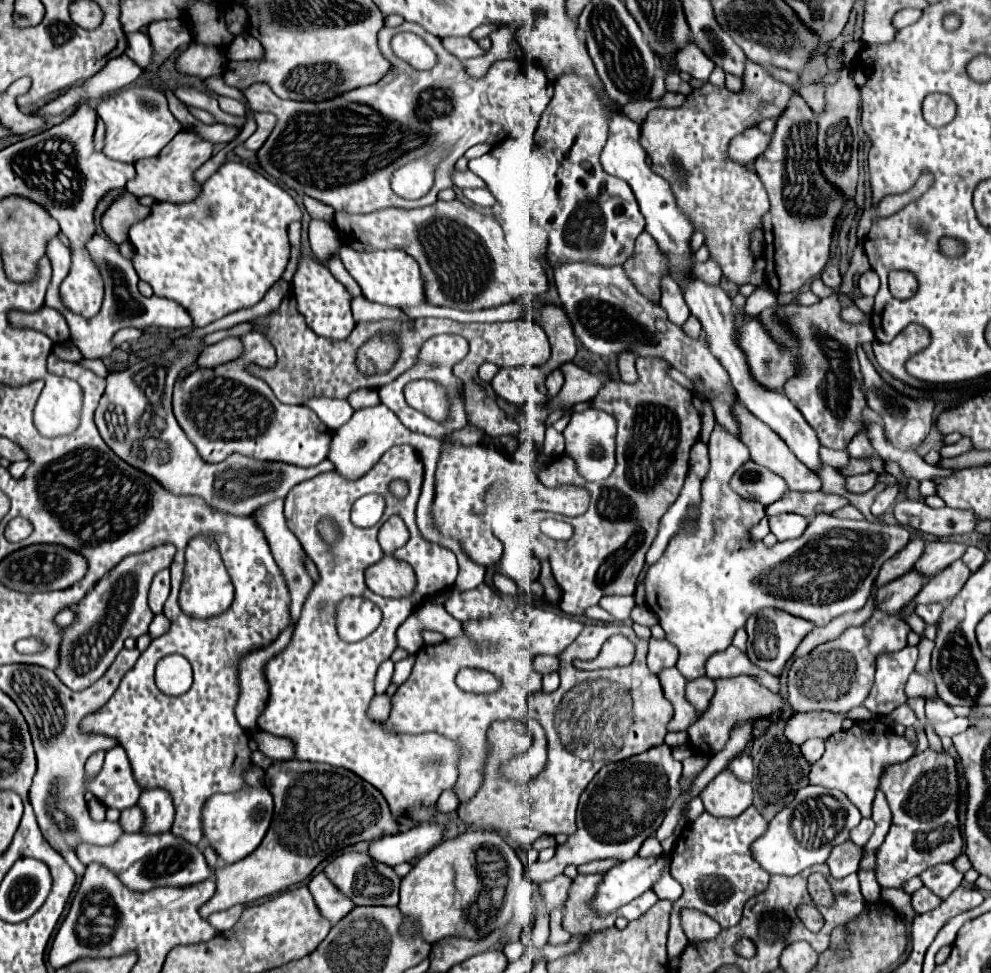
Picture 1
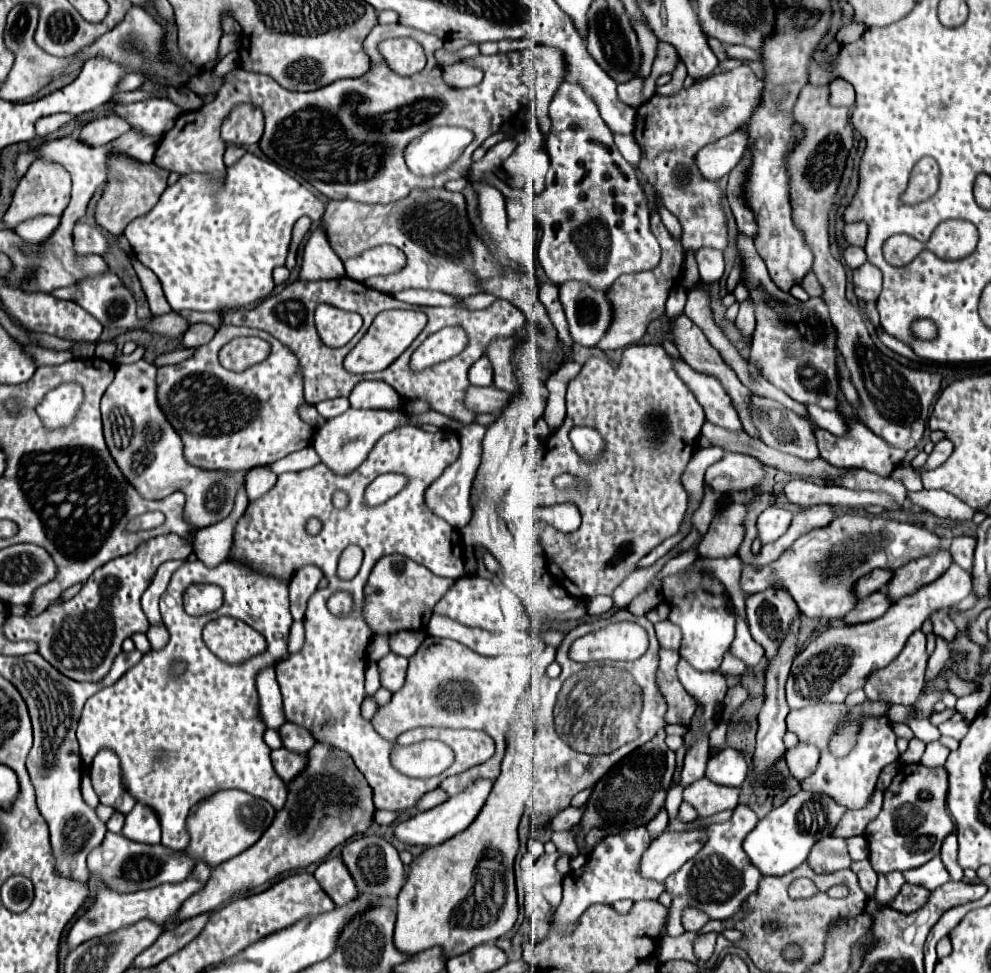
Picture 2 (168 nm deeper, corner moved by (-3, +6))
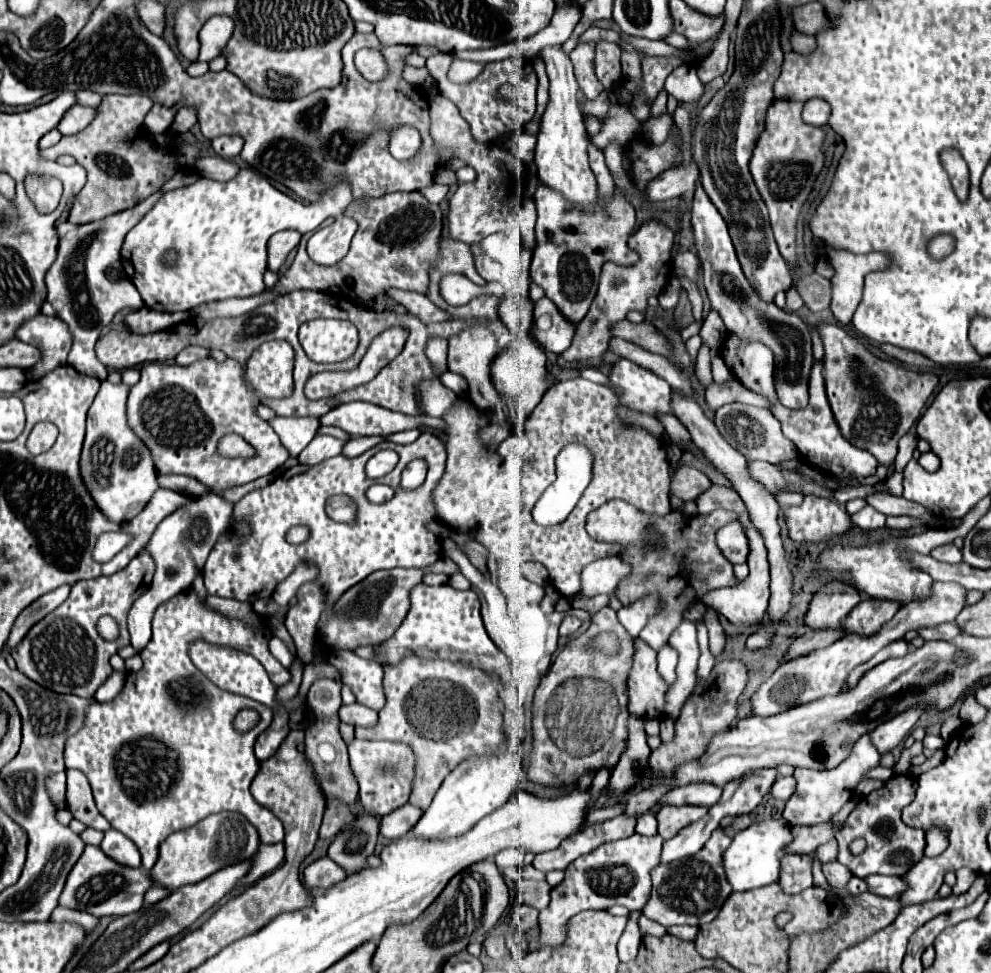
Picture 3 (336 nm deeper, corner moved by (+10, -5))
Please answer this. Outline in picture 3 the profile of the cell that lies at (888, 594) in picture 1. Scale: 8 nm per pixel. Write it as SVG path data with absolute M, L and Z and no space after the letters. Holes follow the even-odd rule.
M842 628L836 630L806 630L802 636L798 636L786 650L782 662L794 660L798 656L808 656L818 648L826 648L830 644L834 644L836 640L840 640L846 632Z

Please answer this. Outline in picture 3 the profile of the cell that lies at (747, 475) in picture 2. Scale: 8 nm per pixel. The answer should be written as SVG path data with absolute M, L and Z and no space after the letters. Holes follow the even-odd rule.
M682 464L670 474L670 494L680 500L696 500L710 486L710 478L694 466Z

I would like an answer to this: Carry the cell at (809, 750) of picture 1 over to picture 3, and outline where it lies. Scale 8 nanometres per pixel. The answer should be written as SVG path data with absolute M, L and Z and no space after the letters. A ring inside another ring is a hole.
M778 776L778 780L774 782L770 794L776 800L788 800L794 794L794 784L796 784L796 780L792 776Z

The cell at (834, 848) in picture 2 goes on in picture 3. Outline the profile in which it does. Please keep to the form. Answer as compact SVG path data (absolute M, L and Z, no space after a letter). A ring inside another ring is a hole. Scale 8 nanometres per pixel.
M786 854L780 858L778 884L784 894L800 894L812 886L812 862L806 854Z

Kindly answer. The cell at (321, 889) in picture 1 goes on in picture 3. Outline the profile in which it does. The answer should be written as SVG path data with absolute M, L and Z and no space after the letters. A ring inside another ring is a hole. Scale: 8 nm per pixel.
M324 856L324 858L312 862L310 866L304 868L304 886L306 888L318 888L318 886L328 888L328 886L332 886L344 878L346 878L344 868L338 866L328 856Z

